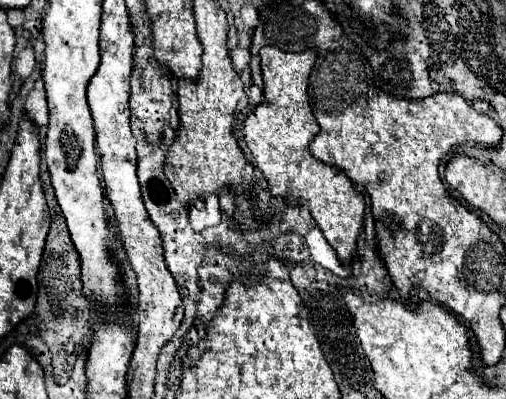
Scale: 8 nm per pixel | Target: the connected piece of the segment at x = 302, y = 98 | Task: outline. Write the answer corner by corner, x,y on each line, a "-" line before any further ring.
264,46
260,50
260,58
264,102
244,120
244,140
254,162
268,180
268,190
274,196
292,198
296,206
306,206
328,244
334,246
338,260
344,266
350,266
358,254
358,238
364,230
366,202
364,194
350,182
348,176
340,174
328,164
318,162
308,150
310,142
320,130
308,102
308,78
316,62
316,54
314,50
282,52
280,48

